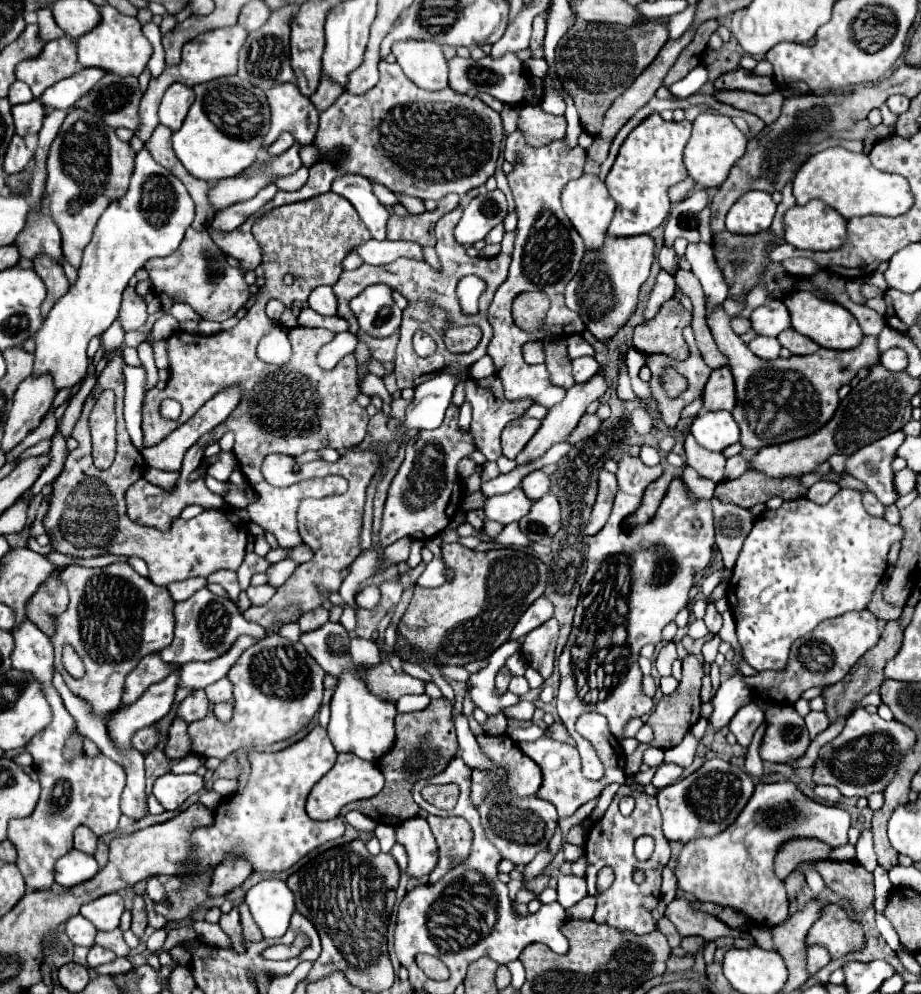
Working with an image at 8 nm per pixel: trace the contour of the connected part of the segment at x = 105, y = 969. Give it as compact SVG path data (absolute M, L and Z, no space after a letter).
M116 958L116 962L112 964L106 964L106 966L100 966L100 968L96 968L100 974L122 974L122 972L128 972L128 970L132 970L132 964L130 964L130 960L128 958Z

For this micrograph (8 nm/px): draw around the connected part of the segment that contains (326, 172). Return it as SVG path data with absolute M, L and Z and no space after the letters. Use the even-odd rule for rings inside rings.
M382 60L380 82L370 92L360 96L344 92L336 104L320 114L320 128L314 144L326 152L334 150L334 146L344 146L352 152L352 158L336 168L326 160L314 164L306 186L298 192L278 190L259 213L244 222L244 226L230 234L212 232L210 236L224 254L240 262L242 272L254 270L262 262L262 250L250 232L254 222L272 208L326 194L332 180L346 174L344 168L350 168L350 174L384 184L394 194L440 200L450 192L466 194L468 190L482 186L496 170L502 138L500 114L488 108L480 98L458 94L452 88L426 92L414 86L398 64Z

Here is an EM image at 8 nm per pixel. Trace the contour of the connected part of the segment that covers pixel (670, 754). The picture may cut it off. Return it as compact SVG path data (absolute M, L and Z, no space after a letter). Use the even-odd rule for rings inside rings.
M688 732L686 738L682 740L682 744L678 744L678 746L664 752L666 754L664 762L674 762L674 764L678 764L682 768L688 768L692 764L692 760L694 760L696 746L698 746L698 740Z

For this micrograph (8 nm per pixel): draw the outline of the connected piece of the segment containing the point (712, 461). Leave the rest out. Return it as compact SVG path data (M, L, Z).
M691 433L685 439L684 450L686 450L686 464L692 466L700 476L710 478L712 482L724 480L726 458L722 452L712 452L702 448Z

